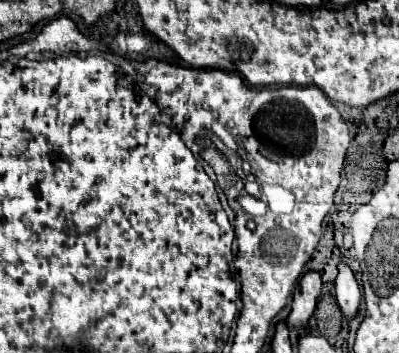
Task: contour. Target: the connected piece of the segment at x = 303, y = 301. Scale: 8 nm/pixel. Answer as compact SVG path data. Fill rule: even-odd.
M309 271L303 275L303 279L299 281L299 287L293 293L293 309L291 315L287 317L287 327L289 329L301 329L309 317L315 311L317 305L317 297L321 293L321 277L317 271Z

